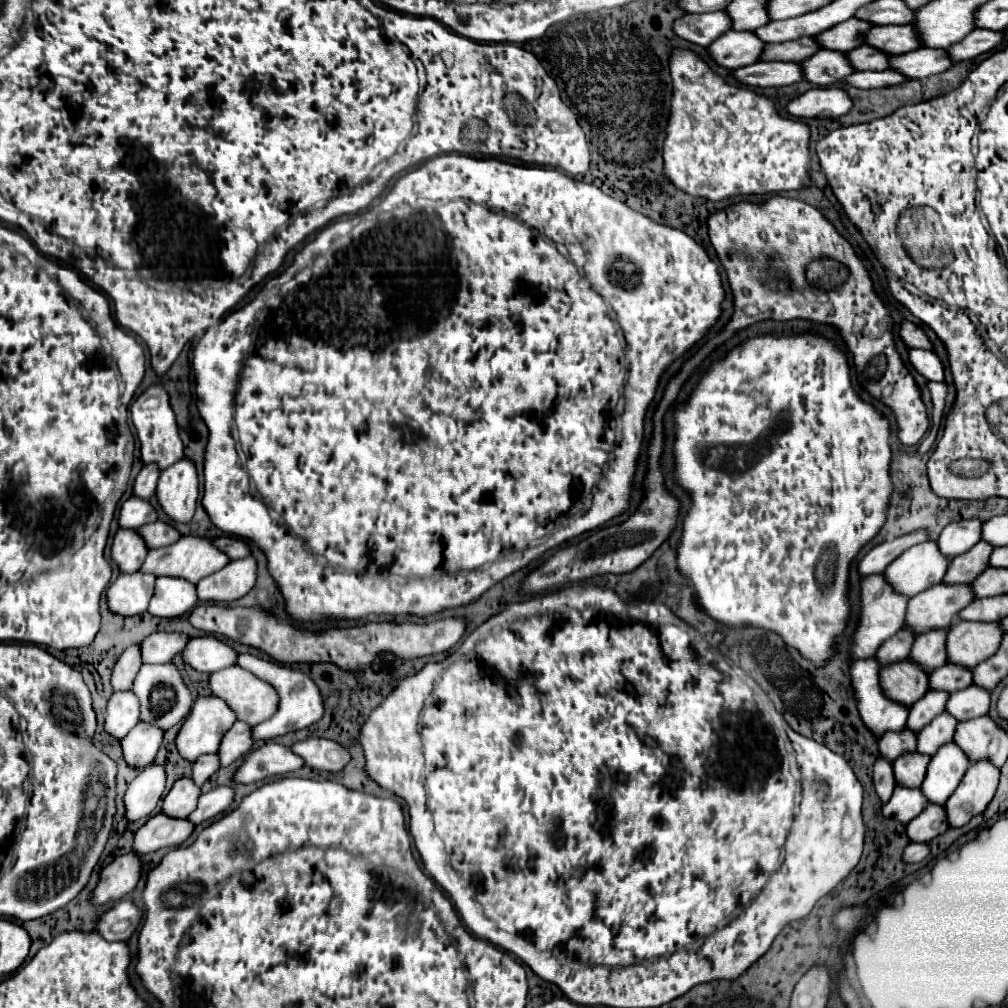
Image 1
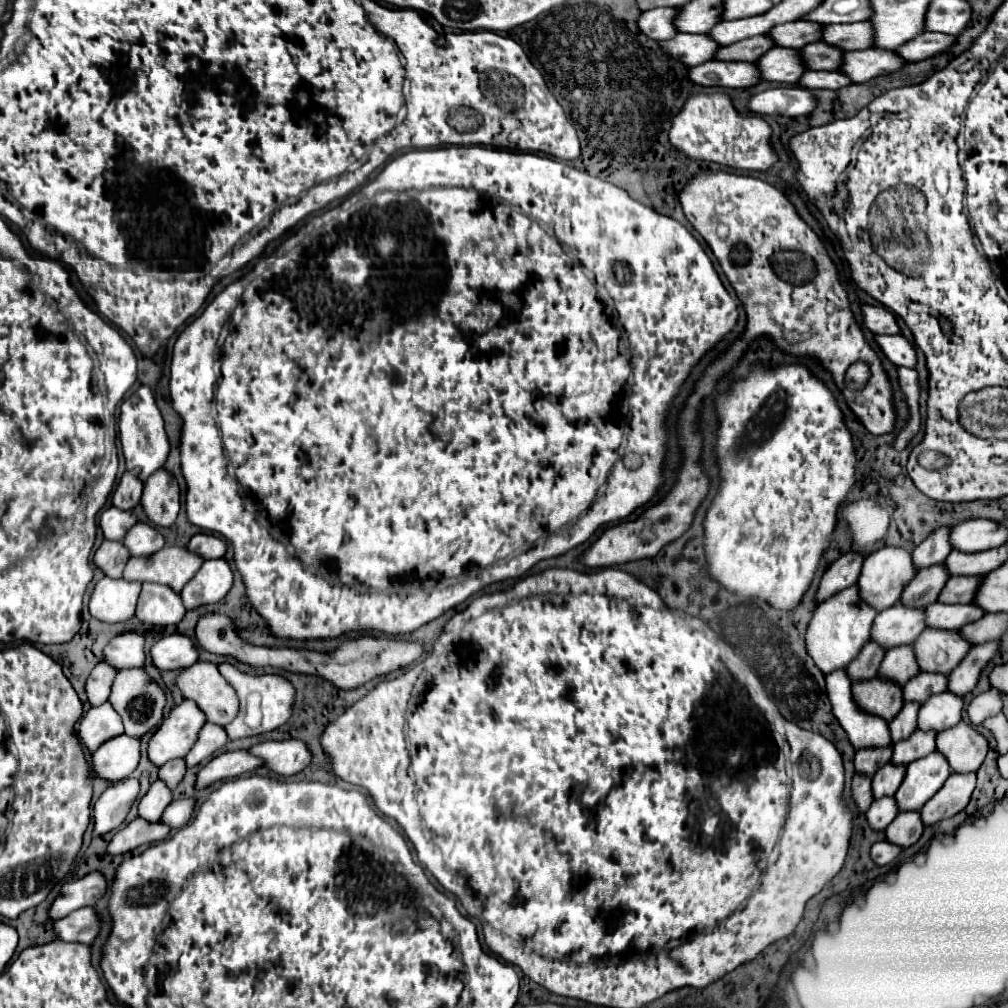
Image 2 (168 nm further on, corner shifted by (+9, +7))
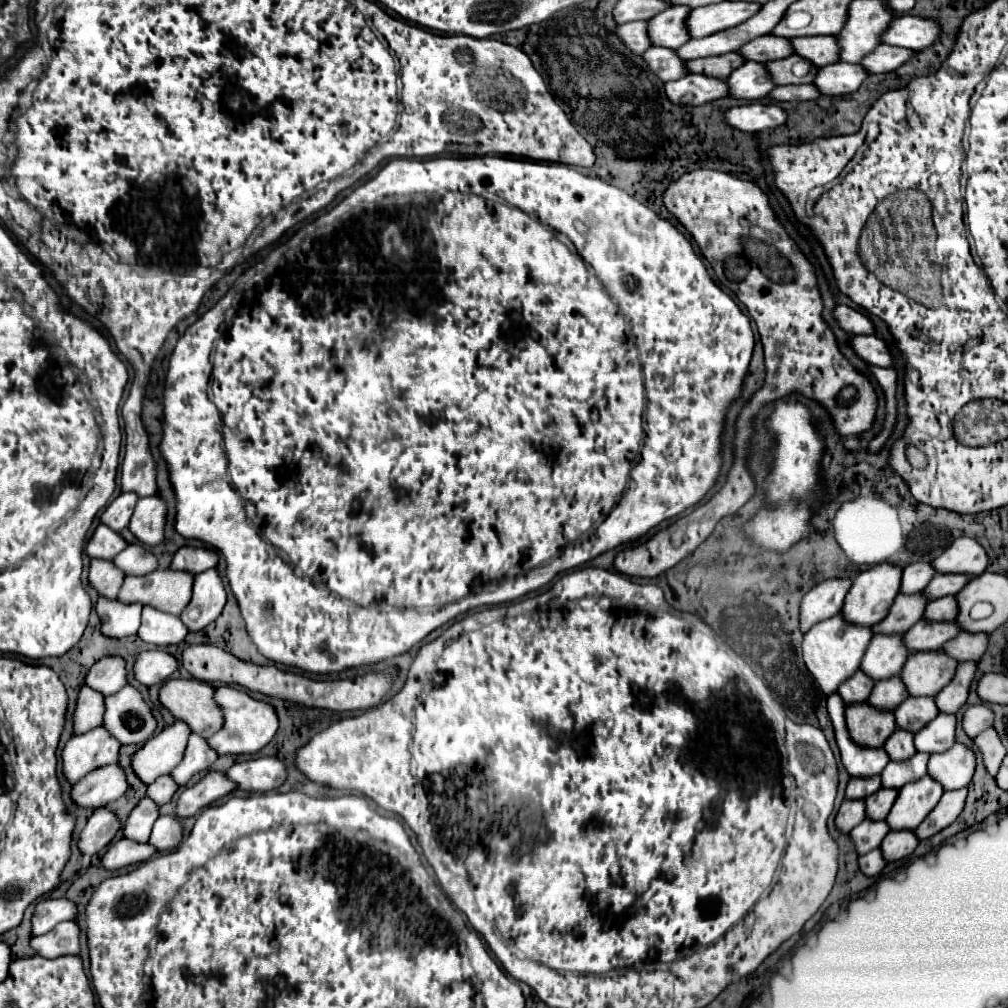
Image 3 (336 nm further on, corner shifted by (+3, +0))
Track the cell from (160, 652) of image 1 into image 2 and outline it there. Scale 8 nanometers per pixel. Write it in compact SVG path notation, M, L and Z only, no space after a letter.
M121 633L109 641L103 649L103 663L111 665L115 671L141 667L145 661L145 637L139 633Z

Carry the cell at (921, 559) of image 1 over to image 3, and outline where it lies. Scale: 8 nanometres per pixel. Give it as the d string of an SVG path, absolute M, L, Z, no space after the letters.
M889 562L877 564L869 570L861 572L853 580L853 586L851 586L851 590L845 598L845 606L841 610L845 614L845 618L849 622L857 622L859 626L875 626L877 622L881 622L889 614L889 608L891 608L895 596L899 594L901 576L903 576L903 568L895 566L895 564L889 564Z

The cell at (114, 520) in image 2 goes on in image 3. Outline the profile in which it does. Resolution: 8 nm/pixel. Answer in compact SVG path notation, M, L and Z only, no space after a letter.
M99 524L97 530L95 530L95 534L93 534L93 538L91 538L89 544L87 544L87 554L89 554L91 558L113 560L113 558L115 558L121 550L125 550L127 546L129 546L127 540L125 540L119 532L111 530L111 528L105 526L105 524Z

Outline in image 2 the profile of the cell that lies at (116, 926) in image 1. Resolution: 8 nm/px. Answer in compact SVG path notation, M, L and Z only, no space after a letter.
M83 907L79 911L73 911L71 915L53 921L53 933L59 941L71 941L71 943L85 943L91 945L99 931L99 919L93 911L93 907Z

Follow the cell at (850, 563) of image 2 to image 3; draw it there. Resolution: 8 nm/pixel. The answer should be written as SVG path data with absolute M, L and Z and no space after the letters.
M829 578L811 588L801 602L801 632L807 632L813 624L839 614L851 584L851 578Z

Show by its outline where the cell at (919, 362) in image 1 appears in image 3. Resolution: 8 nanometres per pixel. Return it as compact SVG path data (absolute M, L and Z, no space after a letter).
M853 336L851 346L865 362L869 362L873 366L891 368L895 364L895 356L893 356L889 344L877 336Z

